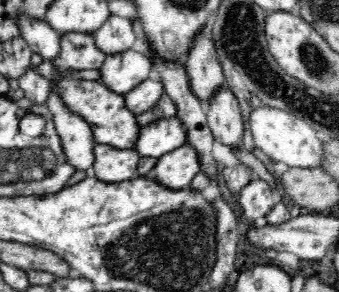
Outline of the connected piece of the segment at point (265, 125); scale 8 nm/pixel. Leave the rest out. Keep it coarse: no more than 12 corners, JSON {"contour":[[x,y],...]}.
{"contour":[[271,107],[249,119],[255,146],[289,167],[322,168],[323,141]]}

